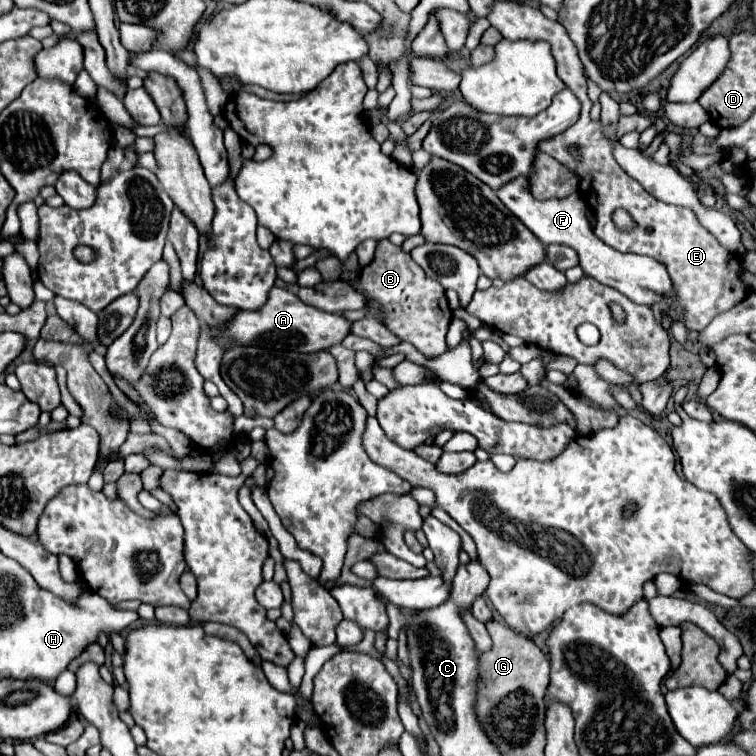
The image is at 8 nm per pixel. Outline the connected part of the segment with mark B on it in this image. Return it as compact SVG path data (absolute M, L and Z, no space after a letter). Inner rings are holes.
M387 238L379 240L371 264L359 272L357 280L349 280L347 284L353 286L355 292L361 292L365 298L367 316L379 320L401 342L413 344L429 360L447 352L445 334L453 314L447 304L445 290L435 280L427 278L425 272L413 262L411 254L403 252L401 246L391 244ZM371 302L381 304L381 310L373 308Z

